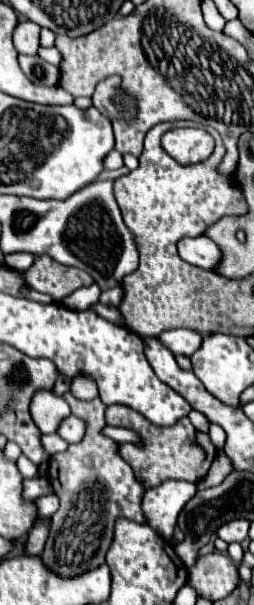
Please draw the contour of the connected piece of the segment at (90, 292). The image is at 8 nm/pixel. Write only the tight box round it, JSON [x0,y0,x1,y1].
[61,285,101,311]

